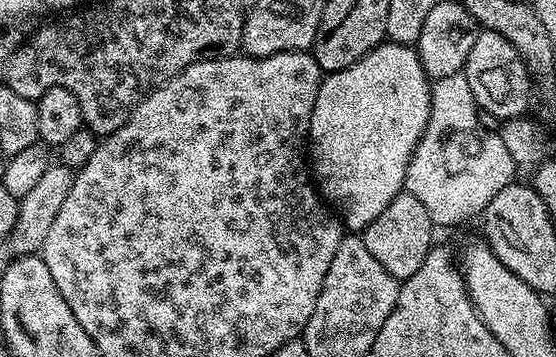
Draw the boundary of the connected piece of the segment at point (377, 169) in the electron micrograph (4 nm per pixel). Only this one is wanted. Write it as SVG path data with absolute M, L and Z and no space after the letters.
M388 40L382 42L380 46L376 46L371 52L367 52L367 56L355 60L355 64L351 64L351 68L334 70L322 77L319 96L315 96L315 108L311 112L311 124L309 125L309 136L307 139L307 158L311 163L311 177L316 185L317 193L332 207L342 223L348 229L349 226L353 229L350 231L364 231L365 226L371 224L371 220L375 220L375 216L379 216L379 212L383 212L383 208L387 208L387 204L391 204L391 200L395 200L395 196L404 191L407 164L413 158L415 148L423 136L423 128L427 128L427 116L431 112L430 85L431 79L425 73L416 49Z

